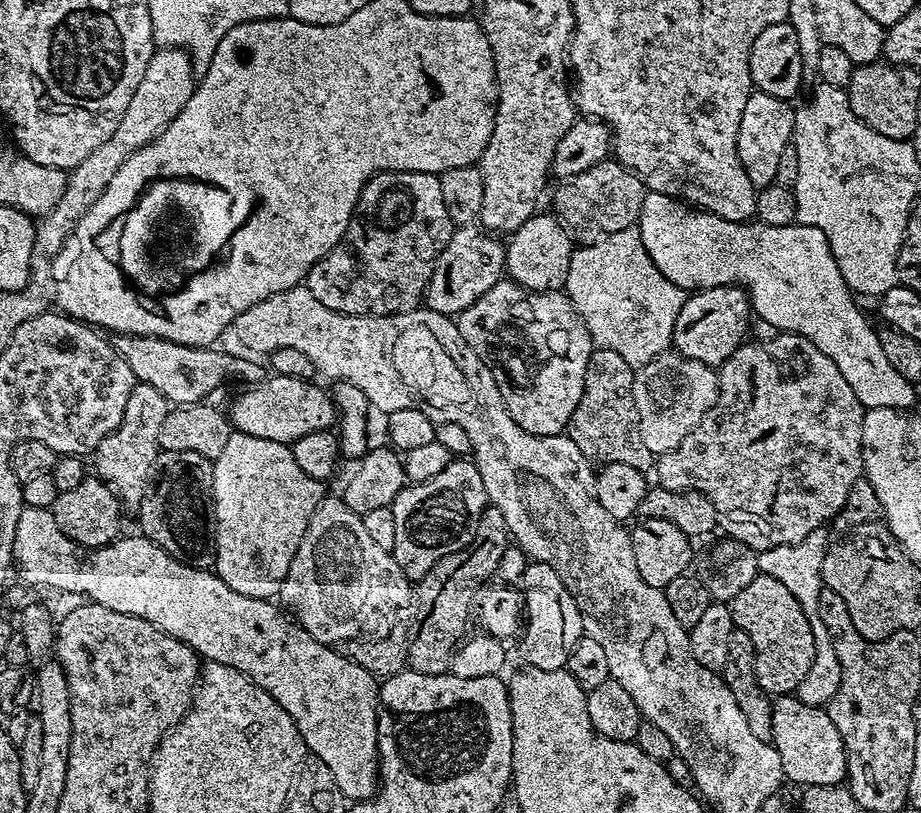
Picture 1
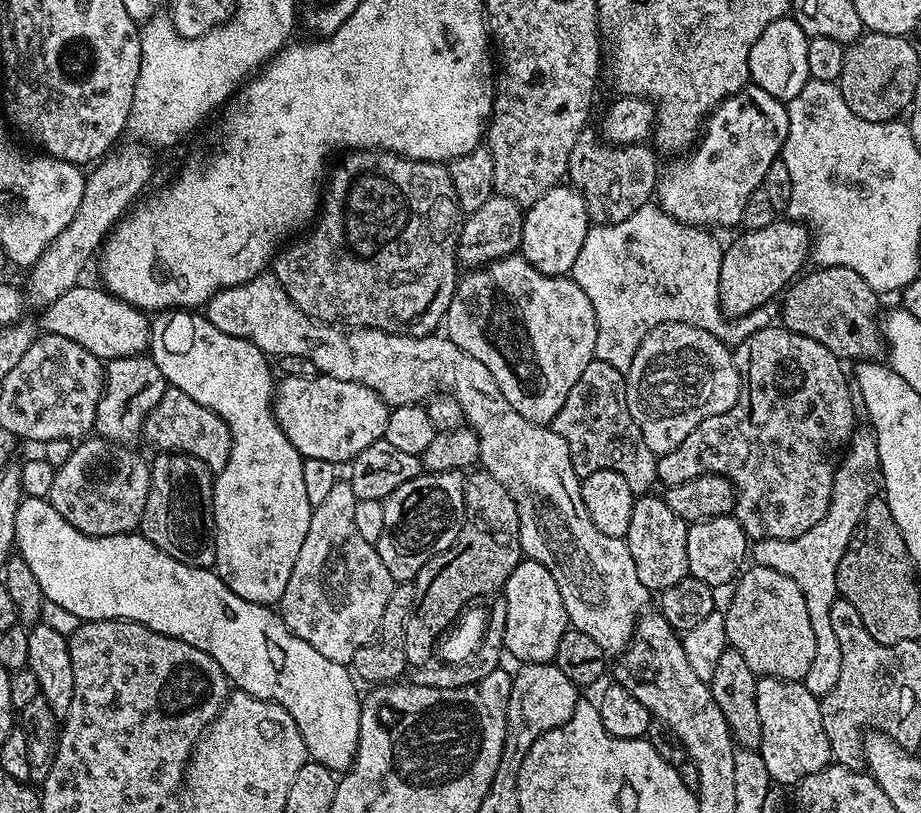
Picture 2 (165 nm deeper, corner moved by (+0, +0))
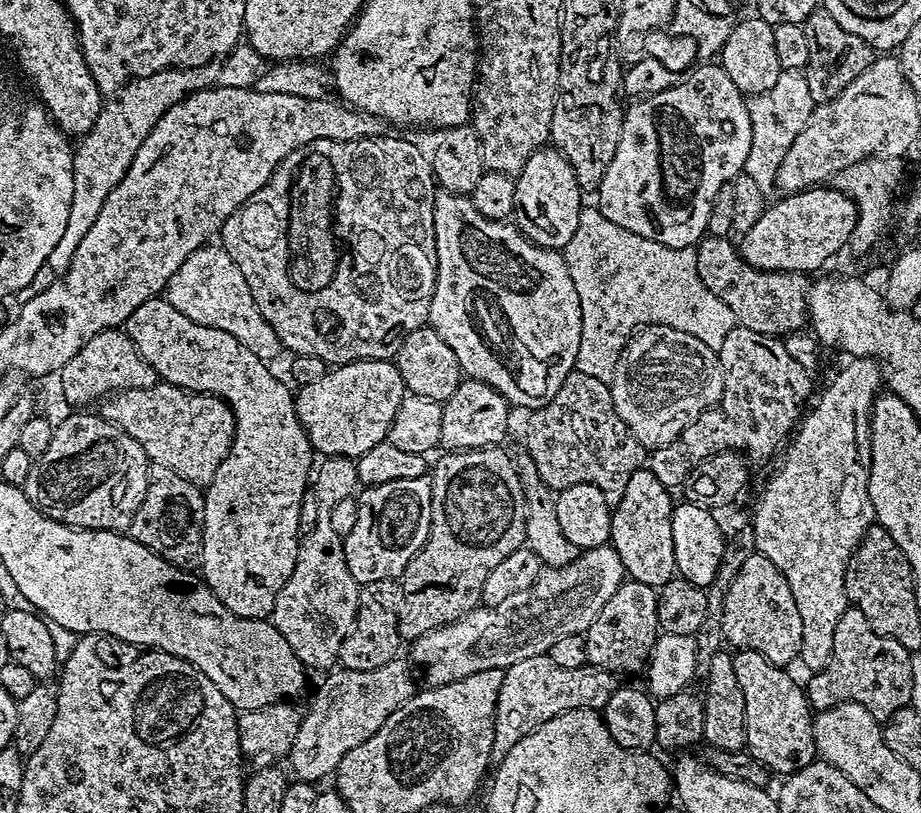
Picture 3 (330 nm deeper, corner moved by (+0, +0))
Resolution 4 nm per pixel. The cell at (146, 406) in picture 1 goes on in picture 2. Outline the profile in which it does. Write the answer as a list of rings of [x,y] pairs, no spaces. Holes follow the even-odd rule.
[[[143,354],[107,361],[104,387],[96,403],[94,432],[97,437],[113,442],[128,442],[141,435],[144,419],[162,398],[166,381],[151,355]]]

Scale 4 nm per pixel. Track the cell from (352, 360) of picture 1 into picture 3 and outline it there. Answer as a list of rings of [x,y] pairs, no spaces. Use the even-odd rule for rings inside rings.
[[[192,252],[168,279],[166,299],[179,312],[186,314],[186,318],[202,326],[220,328],[239,338],[243,344],[252,346],[259,338],[260,331],[265,331],[266,320],[261,309],[252,305],[248,283],[250,284],[249,277],[234,261],[224,260],[224,256],[220,256],[220,260],[201,260],[198,252]],[[220,300],[228,300],[228,308],[232,308],[232,312],[224,312],[224,308],[220,308]],[[224,316],[232,316],[232,324],[224,324]]]

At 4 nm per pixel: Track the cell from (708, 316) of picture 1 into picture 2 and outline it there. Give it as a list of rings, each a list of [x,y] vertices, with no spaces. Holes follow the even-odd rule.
[[[781,218],[776,223],[766,226],[762,230],[754,230],[753,232],[745,231],[744,236],[740,236],[732,245],[723,249],[722,255],[718,260],[718,295],[720,297],[720,308],[724,312],[725,316],[729,318],[735,318],[738,316],[745,316],[750,314],[756,308],[762,308],[771,305],[771,300],[781,295],[805,271],[804,263],[809,263],[810,260],[810,233],[807,228],[804,227],[803,223],[797,223],[789,218]]]

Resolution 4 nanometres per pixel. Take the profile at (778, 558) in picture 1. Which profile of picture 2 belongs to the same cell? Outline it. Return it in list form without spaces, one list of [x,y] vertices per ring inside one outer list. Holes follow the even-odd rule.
[[[857,430],[843,449],[844,461],[835,465],[832,473],[832,497],[828,513],[806,534],[793,540],[757,540],[751,545],[750,560],[753,565],[778,570],[778,574],[786,574],[786,578],[794,578],[798,582],[798,590],[802,590],[802,598],[806,600],[806,610],[810,614],[810,626],[814,628],[814,660],[806,670],[802,683],[810,694],[818,698],[832,692],[838,682],[842,654],[838,650],[838,638],[834,638],[834,630],[830,627],[830,606],[838,598],[836,590],[836,571],[838,562],[842,562],[842,554],[847,551],[852,535],[860,520],[864,517],[866,506],[877,499],[882,488],[880,463],[878,462],[878,446],[876,437],[868,430]]]

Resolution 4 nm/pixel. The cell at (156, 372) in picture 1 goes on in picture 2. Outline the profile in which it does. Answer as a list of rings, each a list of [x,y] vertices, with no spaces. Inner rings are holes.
[[[76,285],[56,299],[54,304],[47,305],[43,312],[38,322],[45,333],[69,338],[101,362],[143,355],[151,343],[149,317],[98,286]]]

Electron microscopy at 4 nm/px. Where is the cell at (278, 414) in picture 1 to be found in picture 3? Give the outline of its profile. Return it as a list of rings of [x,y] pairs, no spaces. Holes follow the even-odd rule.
[[[353,360],[350,364],[333,367],[322,378],[318,378],[318,382],[303,385],[299,391],[295,397],[296,416],[300,420],[300,425],[304,428],[304,433],[308,435],[308,441],[312,444],[313,449],[324,456],[351,456],[353,458],[359,458],[366,450],[370,450],[370,446],[378,446],[387,441],[388,431],[394,422],[394,414],[398,414],[398,406],[406,394],[402,374],[399,373],[392,360]]]

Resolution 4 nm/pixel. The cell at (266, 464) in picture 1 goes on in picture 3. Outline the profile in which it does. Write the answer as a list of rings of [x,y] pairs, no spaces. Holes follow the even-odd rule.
[[[153,298],[142,302],[142,306],[130,314],[126,331],[142,358],[150,362],[163,383],[218,396],[227,402],[234,414],[236,436],[232,440],[232,449],[204,492],[204,541],[201,542],[198,568],[204,583],[226,610],[243,620],[267,621],[282,586],[286,586],[290,574],[294,574],[296,554],[302,544],[299,510],[314,472],[314,449],[296,416],[294,392],[252,353],[249,345],[220,328],[202,326],[186,318],[186,314],[179,312],[167,299]]]

